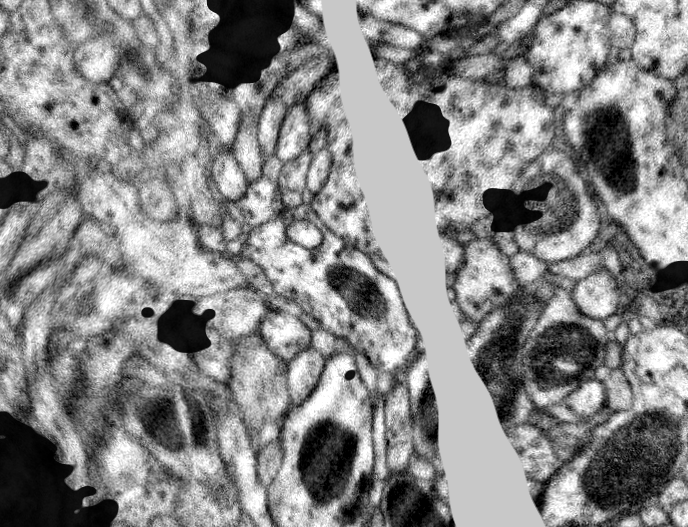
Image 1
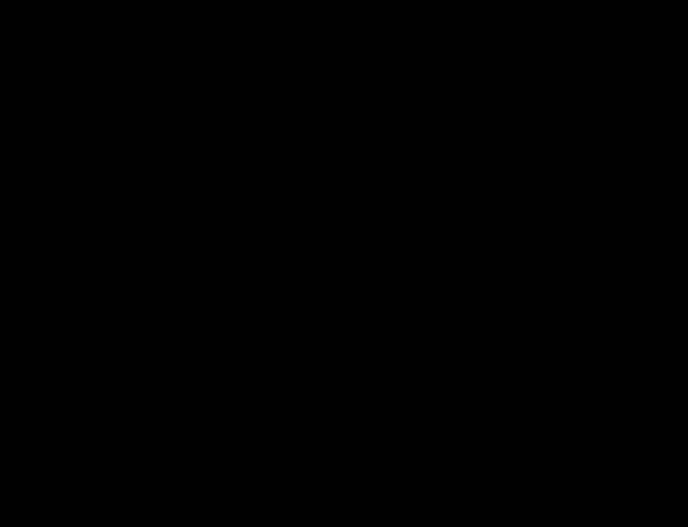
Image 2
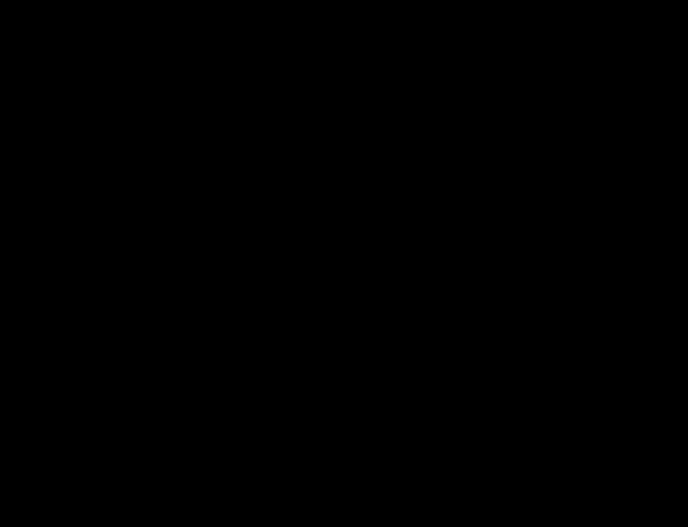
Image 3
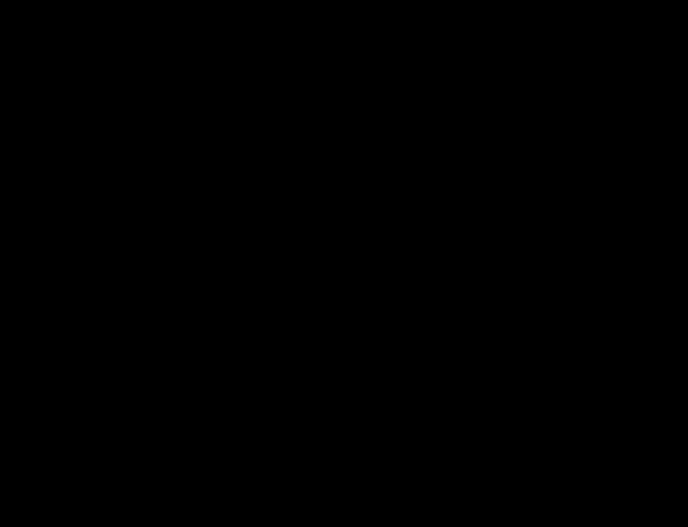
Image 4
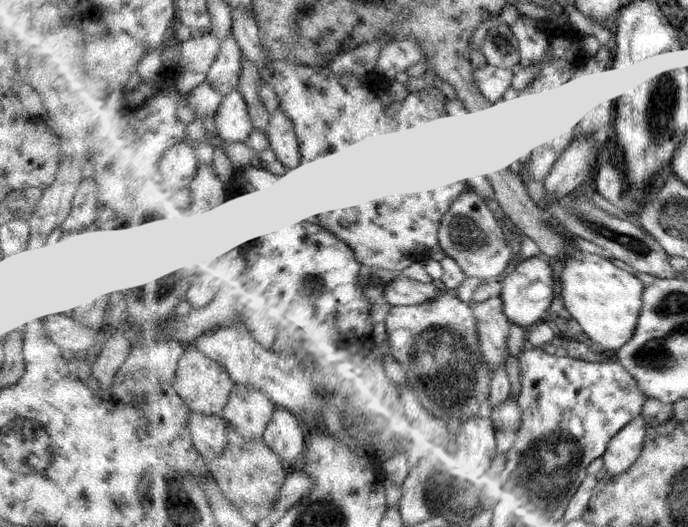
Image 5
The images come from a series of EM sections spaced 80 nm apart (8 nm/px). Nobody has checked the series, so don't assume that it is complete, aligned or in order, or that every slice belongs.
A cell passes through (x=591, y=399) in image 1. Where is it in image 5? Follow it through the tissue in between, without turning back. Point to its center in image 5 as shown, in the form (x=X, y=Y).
(x=478, y=444)

